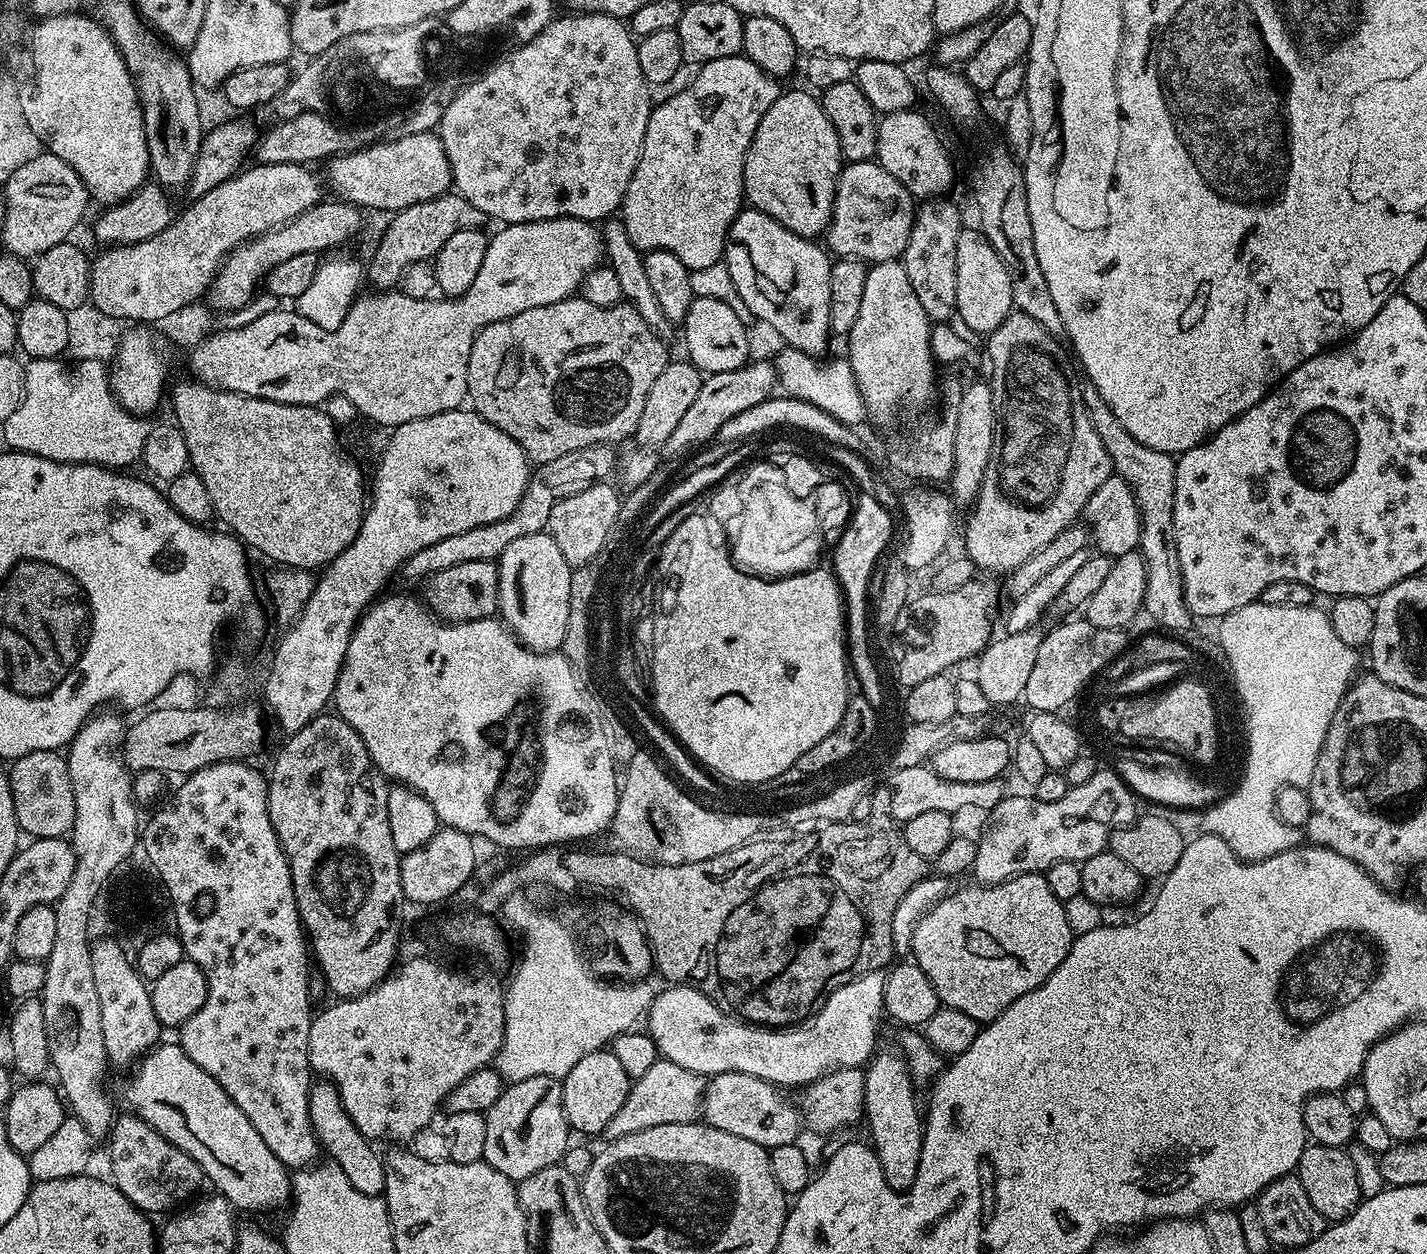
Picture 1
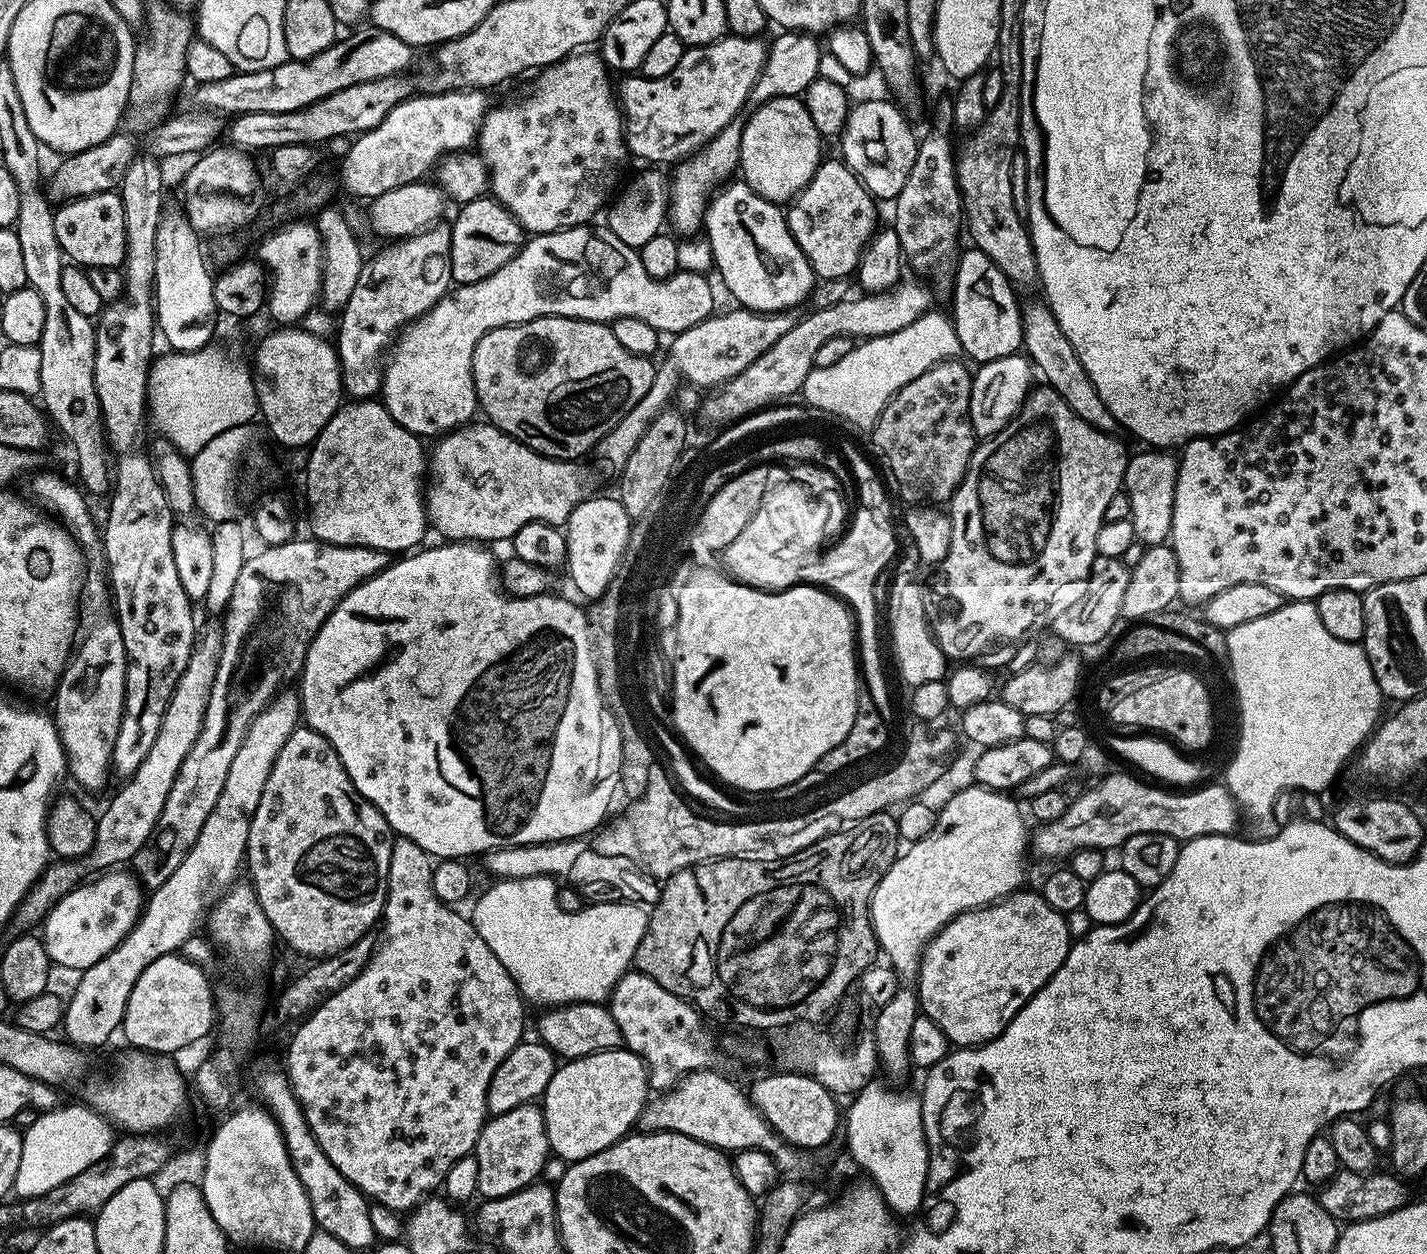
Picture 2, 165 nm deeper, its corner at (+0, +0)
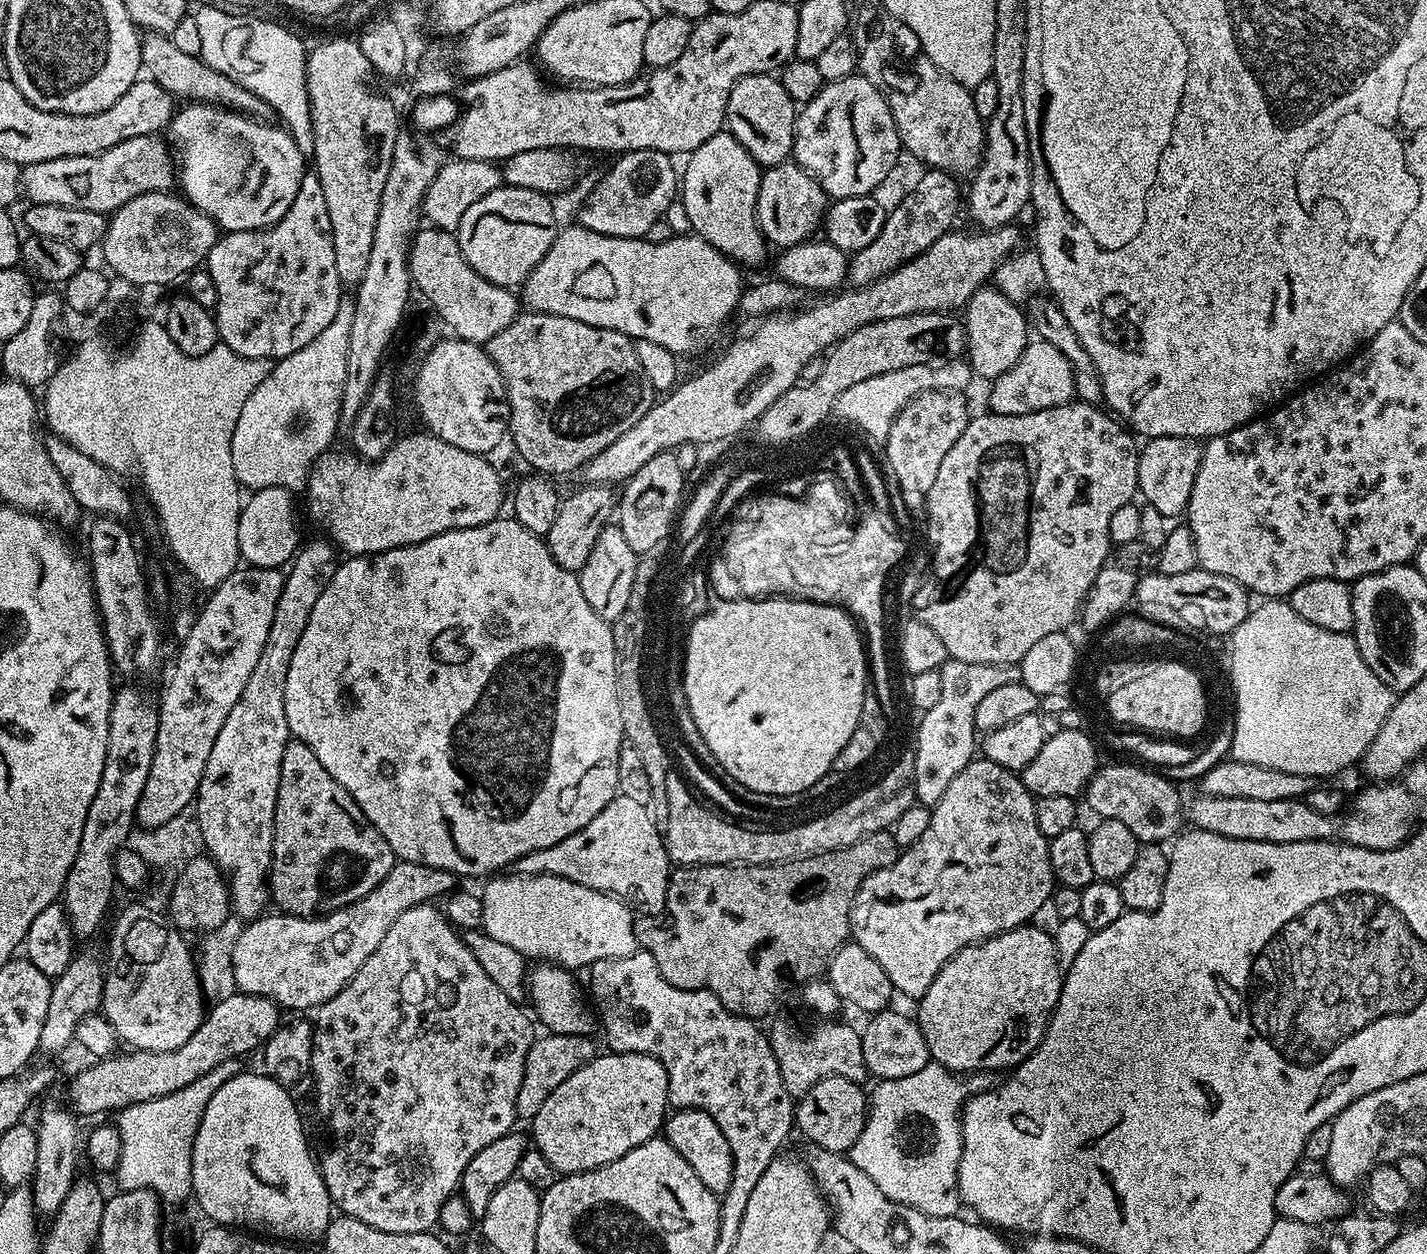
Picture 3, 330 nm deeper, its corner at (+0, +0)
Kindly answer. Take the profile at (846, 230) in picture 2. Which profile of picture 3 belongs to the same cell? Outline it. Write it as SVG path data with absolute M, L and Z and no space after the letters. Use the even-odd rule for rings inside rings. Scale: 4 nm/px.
M795 162L776 164L760 173L756 221L765 241L769 245L777 244L777 249L783 250L813 239L821 231L829 203L830 198L820 183Z

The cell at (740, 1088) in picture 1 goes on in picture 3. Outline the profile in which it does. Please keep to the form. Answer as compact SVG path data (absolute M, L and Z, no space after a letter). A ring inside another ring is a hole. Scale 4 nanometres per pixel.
M822 1078L822 1082L818 1082L805 1096L799 1097L795 1127L809 1140L809 1145L847 1154L858 1140L858 1134L862 1134L868 1117L868 1096L864 1090L861 1085L846 1078Z

